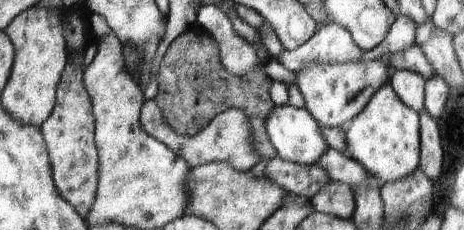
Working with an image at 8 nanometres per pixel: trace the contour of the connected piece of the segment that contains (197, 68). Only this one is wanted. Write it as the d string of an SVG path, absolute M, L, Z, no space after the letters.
M196 24L185 29L168 45L168 51L164 53L158 67L158 93L153 100L174 133L192 137L220 113L228 109L242 109L252 127L252 135L256 138L252 147L260 153L262 160L268 161L278 158L264 127L265 118L273 107L269 92L272 81L260 69L254 69L242 77L228 73L220 63L216 41Z

